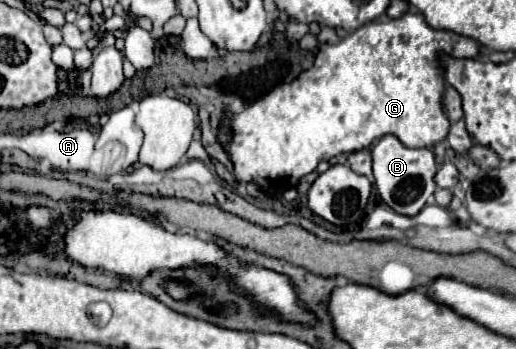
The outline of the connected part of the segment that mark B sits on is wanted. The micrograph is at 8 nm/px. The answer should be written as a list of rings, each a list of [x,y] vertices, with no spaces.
[[[384,136],[372,148],[372,168],[374,182],[380,198],[396,212],[414,216],[426,206],[428,198],[434,194],[434,174],[436,162],[430,148],[408,148],[396,136]]]

